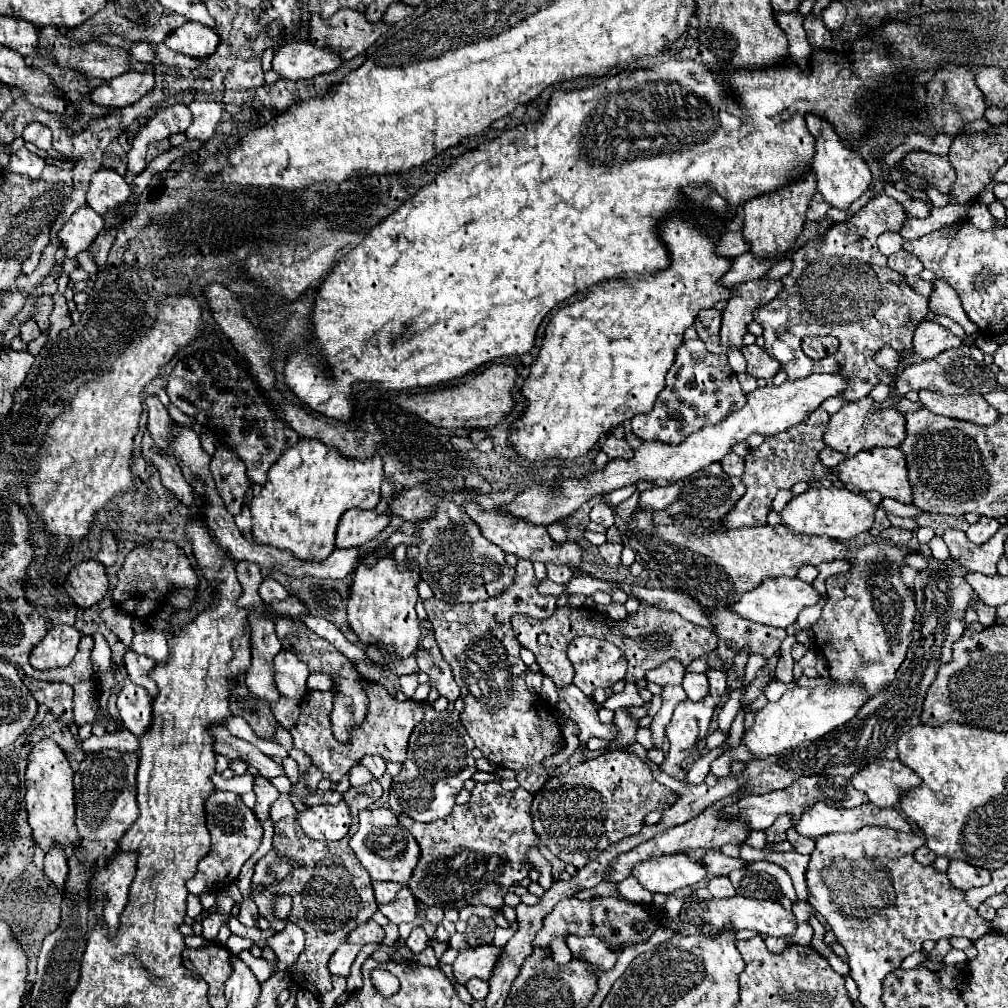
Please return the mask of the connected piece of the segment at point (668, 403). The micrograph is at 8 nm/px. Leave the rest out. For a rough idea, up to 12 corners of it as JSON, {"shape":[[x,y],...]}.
{"shape":[[684,341],[642,441],[678,445],[744,403],[726,355]]}

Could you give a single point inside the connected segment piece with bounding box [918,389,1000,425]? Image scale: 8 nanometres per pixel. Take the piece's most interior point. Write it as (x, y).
(973, 408)

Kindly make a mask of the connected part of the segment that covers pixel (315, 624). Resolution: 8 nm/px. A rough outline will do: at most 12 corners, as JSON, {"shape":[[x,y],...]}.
{"shape":[[308,615],[316,635],[330,641],[350,661],[370,661],[332,621]]}

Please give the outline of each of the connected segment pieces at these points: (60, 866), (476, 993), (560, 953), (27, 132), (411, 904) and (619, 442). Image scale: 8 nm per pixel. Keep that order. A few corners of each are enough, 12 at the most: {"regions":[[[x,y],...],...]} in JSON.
{"regions":[[[54,847],[44,859],[44,873],[64,891],[68,877],[66,855]],[[470,979],[466,989],[474,999],[486,999],[488,983]],[[562,937],[552,941],[556,963],[568,963],[572,953]],[[42,123],[24,129],[24,141],[42,151],[52,149],[52,133]],[[402,887],[394,903],[378,905],[392,923],[416,919],[416,899]],[[622,425],[608,431],[602,451],[610,457],[630,459],[632,447]]]}

